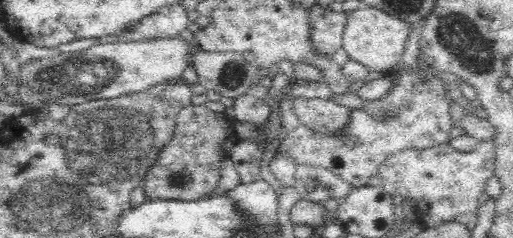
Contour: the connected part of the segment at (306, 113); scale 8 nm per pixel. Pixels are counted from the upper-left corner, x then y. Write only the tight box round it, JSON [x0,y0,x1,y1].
[292,97,350,133]

